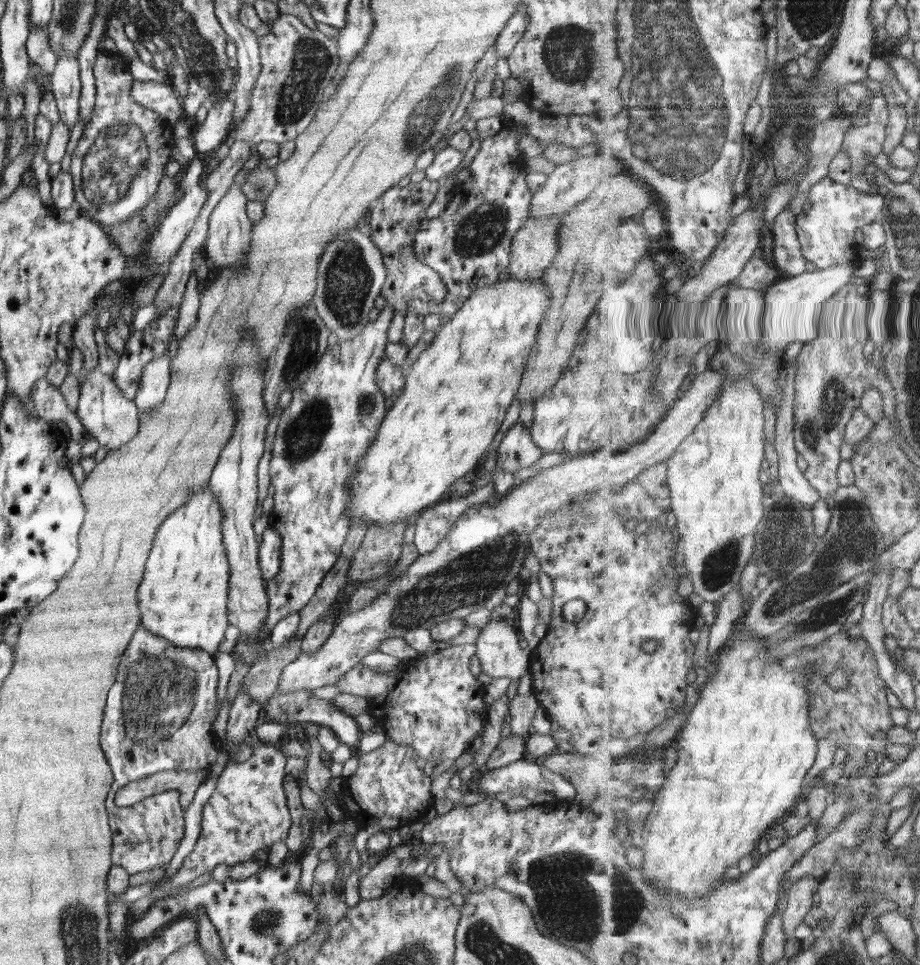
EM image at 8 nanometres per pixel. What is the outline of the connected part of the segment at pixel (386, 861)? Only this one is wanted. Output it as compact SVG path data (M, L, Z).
M390 856L374 859L359 879L360 901L382 896L388 879L394 879L400 875L399 863L396 857Z

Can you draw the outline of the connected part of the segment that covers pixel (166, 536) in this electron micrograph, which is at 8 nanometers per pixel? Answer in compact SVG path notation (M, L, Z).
M210 482L198 492L188 496L188 502L166 516L152 542L152 550L145 564L144 576L138 588L138 608L142 614L142 628L168 640L178 648L200 648L210 655L218 652L228 628L228 582L230 562L222 542L222 512Z

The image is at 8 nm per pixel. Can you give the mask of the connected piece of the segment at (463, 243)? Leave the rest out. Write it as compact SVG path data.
M509 120L503 123L503 127L500 128L499 132L496 132L496 135L487 137L486 139L482 140L480 143L480 149L478 153L474 156L472 162L467 167L468 172L468 181L464 181L463 183L459 184L455 189L456 199L449 203L449 208L445 210L441 215L436 216L435 219L426 219L419 224L418 234L415 236L415 255L422 263L426 266L429 266L431 269L434 269L440 275L440 279L444 285L446 285L446 299L437 305L433 304L426 304L426 302L422 302L418 300L410 300L407 303L407 310L405 312L407 314L418 314L418 315L430 315L431 313L436 313L439 316L447 316L448 315L452 318L453 315L460 310L460 308L464 305L464 302L468 299L468 297L472 294L472 292L478 290L478 287L484 286L492 286L494 282L498 279L498 274L504 270L510 264L510 253L511 253L511 242L514 238L514 235L524 226L526 220L530 217L530 203L531 203L531 196L533 195L530 193L530 188L526 183L526 177L524 176L524 162L522 154L518 151L518 140L522 138L522 136L526 136L527 128L525 128L524 124L516 123L516 120Z

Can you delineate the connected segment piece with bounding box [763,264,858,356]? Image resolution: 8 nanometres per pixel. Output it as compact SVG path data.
M838 264L832 268L822 268L814 272L808 271L796 277L784 277L780 282L772 285L766 290L766 307L765 314L763 315L763 342L767 347L770 355L780 356L786 351L788 346L794 342L801 342L808 344L817 340L821 336L821 328L823 317L827 303L840 292L846 285L854 282L854 277L858 268L850 266L850 264Z

